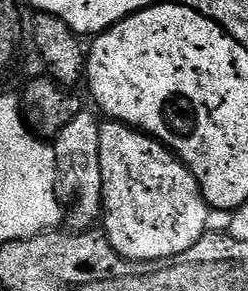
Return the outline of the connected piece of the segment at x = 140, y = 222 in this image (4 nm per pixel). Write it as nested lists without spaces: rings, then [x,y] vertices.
[[[104,120],[99,127],[99,158],[101,159],[101,183],[103,184],[103,212],[101,229],[117,252],[130,261],[156,261],[169,259],[189,251],[200,239],[207,236],[207,200],[199,189],[194,175],[183,162],[160,141],[132,129],[121,121]]]

